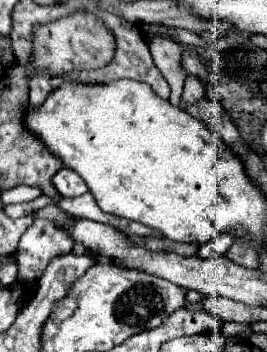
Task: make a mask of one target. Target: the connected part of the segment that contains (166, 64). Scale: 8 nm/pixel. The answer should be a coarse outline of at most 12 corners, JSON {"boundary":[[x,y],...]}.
{"boundary":[[166,38],[148,40],[156,68],[172,88],[170,102],[182,109],[184,70],[180,46]]}

